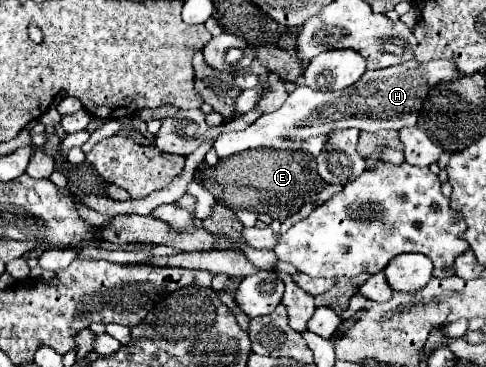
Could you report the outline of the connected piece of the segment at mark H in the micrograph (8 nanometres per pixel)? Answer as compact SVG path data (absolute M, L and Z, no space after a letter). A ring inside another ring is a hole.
M412 58L398 66L390 66L382 70L366 70L366 74L354 86L350 86L350 90L320 92L320 90L310 90L308 86L300 84L290 92L282 108L260 116L254 124L250 124L242 132L222 134L216 140L214 150L220 158L228 158L232 154L252 150L252 148L300 150L306 138L326 134L328 130L358 128L364 132L378 132L382 128L400 130L404 126L416 126L426 94L434 86L442 82L458 82L458 78L462 78L460 70L456 70L454 62L446 58L430 60L424 64Z

